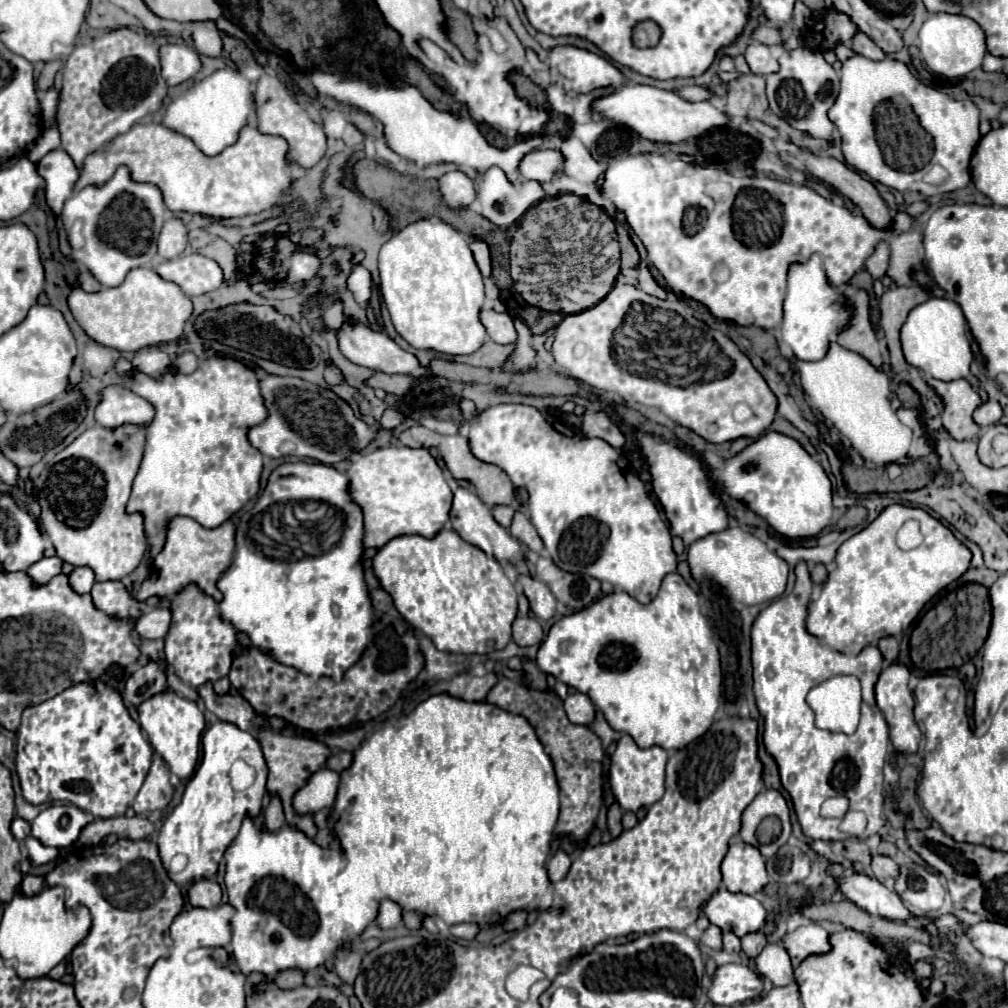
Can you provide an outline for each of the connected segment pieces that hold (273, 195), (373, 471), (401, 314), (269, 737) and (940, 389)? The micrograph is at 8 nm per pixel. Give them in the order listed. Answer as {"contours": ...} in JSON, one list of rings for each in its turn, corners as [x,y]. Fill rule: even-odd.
{"contours":[[[[136,123],[128,133],[118,135],[114,141],[110,141],[102,151],[96,151],[84,159],[82,175],[74,185],[74,191],[80,191],[86,185],[102,185],[106,183],[118,165],[126,165],[132,173],[134,181],[140,183],[154,183],[162,195],[164,203],[170,211],[188,211],[188,213],[202,213],[210,217],[246,217],[246,215],[258,215],[262,211],[268,211],[276,205],[280,205],[280,197],[286,189],[292,187],[296,179],[296,163],[288,163],[288,143],[280,137],[264,135],[256,127],[246,125],[240,131],[238,143],[232,147],[226,147],[216,157],[206,157],[188,137],[164,127],[162,123]]],[[[386,447],[374,453],[364,453],[348,467],[350,495],[364,511],[364,545],[384,547],[400,535],[436,537],[448,523],[452,507],[452,491],[428,449]]],[[[416,221],[394,233],[380,249],[380,289],[394,329],[414,347],[444,355],[478,351],[488,333],[480,323],[484,281],[468,241],[442,221]]],[[[260,731],[258,733],[258,739],[262,743],[262,751],[264,751],[264,757],[266,757],[266,763],[268,763],[268,785],[266,789],[270,793],[276,793],[280,795],[282,799],[282,805],[284,805],[284,815],[286,815],[286,821],[294,827],[298,827],[300,831],[304,831],[308,837],[314,837],[316,835],[316,825],[314,825],[314,817],[312,815],[300,815],[294,811],[292,807],[292,795],[296,795],[296,791],[300,791],[300,787],[304,787],[304,783],[310,779],[312,773],[324,769],[328,757],[332,755],[330,747],[326,747],[324,743],[316,741],[314,737],[302,737],[302,735],[286,735],[286,733],[280,733],[280,731]]],[[[926,377],[926,383],[936,391],[936,395],[944,403],[944,411],[940,413],[942,427],[956,439],[968,441],[980,435],[980,427],[974,423],[972,413],[976,407],[982,405],[980,395],[966,379],[956,381],[938,381]]]]}

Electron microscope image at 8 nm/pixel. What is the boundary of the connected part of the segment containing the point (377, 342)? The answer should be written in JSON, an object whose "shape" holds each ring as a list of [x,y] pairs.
{"shape":[[[356,323],[356,325],[344,325],[336,333],[336,337],[340,343],[340,351],[356,365],[364,365],[372,371],[382,371],[382,373],[398,373],[398,375],[408,375],[408,377],[432,377],[430,367],[422,367],[412,353],[400,349],[386,333],[378,333],[378,331],[368,329],[362,323]]]}

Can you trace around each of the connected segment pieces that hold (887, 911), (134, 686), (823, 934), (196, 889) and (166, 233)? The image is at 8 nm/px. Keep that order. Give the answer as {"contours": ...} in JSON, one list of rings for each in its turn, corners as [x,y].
{"contours":[[[[838,863],[828,867],[828,873],[840,879],[840,889],[844,897],[850,899],[854,905],[858,905],[860,909],[864,909],[866,913],[894,923],[898,921],[906,923],[910,919],[918,919],[906,909],[900,895],[886,889],[878,879],[872,879],[864,873],[854,873],[852,869],[844,869]]],[[[148,661],[140,669],[136,669],[132,675],[128,675],[122,697],[130,707],[138,707],[152,695],[158,695],[164,691],[168,691],[166,671],[156,661]]],[[[816,923],[798,927],[794,933],[784,937],[784,947],[792,959],[792,965],[798,967],[808,955],[824,955],[832,949],[830,933]]],[[[200,879],[188,887],[188,903],[194,907],[216,907],[222,901],[222,889],[214,879]]],[[[168,219],[162,227],[160,239],[158,239],[158,255],[162,259],[174,259],[184,253],[188,245],[188,229],[182,219]]]]}

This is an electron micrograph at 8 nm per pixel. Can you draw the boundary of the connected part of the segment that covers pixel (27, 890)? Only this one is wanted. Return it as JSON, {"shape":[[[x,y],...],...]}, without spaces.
{"shape":[[[26,875],[20,889],[22,889],[22,893],[28,895],[28,897],[38,895],[38,893],[44,889],[44,879],[42,879],[42,877],[34,877],[34,875]]]}

